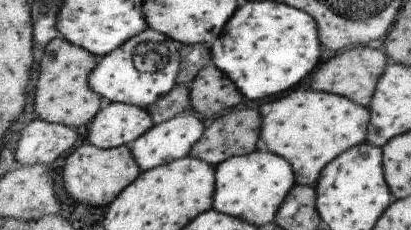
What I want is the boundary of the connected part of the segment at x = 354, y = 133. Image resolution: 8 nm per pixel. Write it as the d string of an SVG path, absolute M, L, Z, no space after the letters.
M294 89L257 109L260 117L258 144L283 157L291 167L296 184L314 187L320 170L340 152L364 142L368 111L345 97Z

